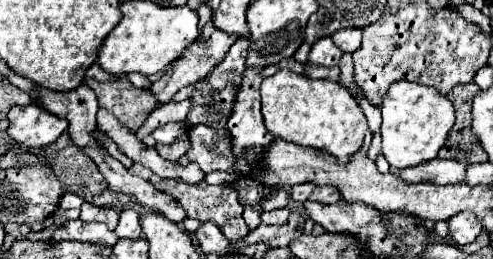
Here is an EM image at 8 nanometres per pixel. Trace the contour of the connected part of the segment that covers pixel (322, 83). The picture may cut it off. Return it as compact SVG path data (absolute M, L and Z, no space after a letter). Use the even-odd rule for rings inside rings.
M282 69L262 81L260 93L264 125L274 137L326 151L332 157L338 157L340 163L348 161L350 155L362 147L368 131L366 115L340 83L330 79L310 79Z

